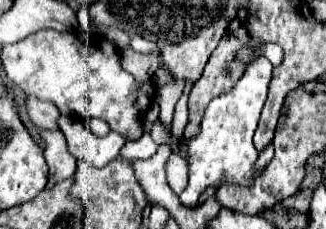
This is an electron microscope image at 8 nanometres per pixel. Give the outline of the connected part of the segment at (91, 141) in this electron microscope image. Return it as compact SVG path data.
M61 114L57 124L59 124L59 130L67 138L69 152L75 158L85 160L95 168L103 168L113 158L117 158L119 150L125 142L117 132L109 132L105 138L97 138L81 120L77 120L73 116Z

